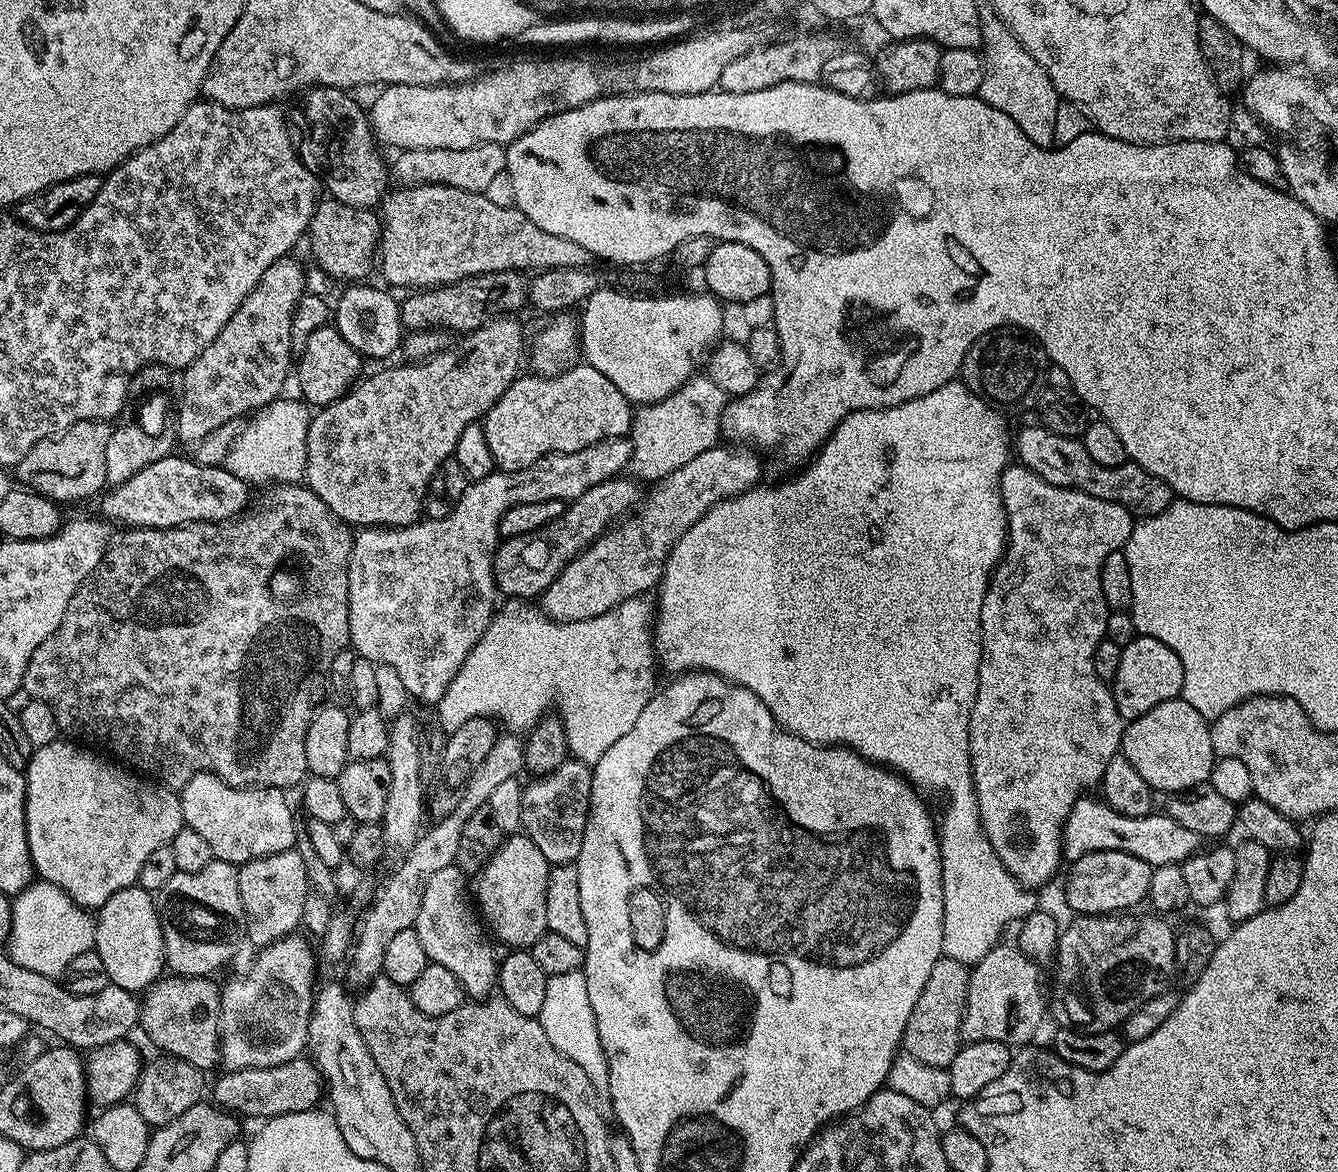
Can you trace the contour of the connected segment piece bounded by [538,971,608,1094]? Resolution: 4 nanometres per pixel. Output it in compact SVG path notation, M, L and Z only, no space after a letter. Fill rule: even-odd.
M583 971L570 974L554 974L546 982L546 999L542 1002L539 1017L542 1030L546 1030L546 1038L556 1050L570 1062L578 1062L586 1078L595 1086L597 1093L608 1091L608 1063L602 1050L602 1042L598 1038L596 1015L590 1006L590 994L586 994L586 978Z

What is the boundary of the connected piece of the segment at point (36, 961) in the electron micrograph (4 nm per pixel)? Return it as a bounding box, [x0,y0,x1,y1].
[6,880,96,979]

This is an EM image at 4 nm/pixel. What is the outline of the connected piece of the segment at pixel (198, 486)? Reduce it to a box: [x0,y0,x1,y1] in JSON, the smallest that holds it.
[99,454,249,528]

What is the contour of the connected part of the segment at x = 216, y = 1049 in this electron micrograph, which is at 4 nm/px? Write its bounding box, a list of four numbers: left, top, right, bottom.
[138,975,220,1070]

